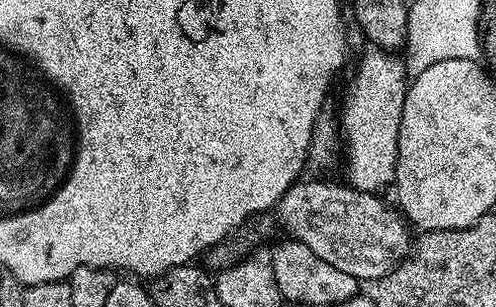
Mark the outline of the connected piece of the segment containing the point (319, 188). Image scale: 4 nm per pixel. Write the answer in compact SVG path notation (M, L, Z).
M298 181L283 193L275 214L284 234L307 245L315 257L335 265L339 273L351 273L358 281L376 281L395 270L409 254L410 228L396 210L389 211L380 194L360 191L344 182L305 182Z

